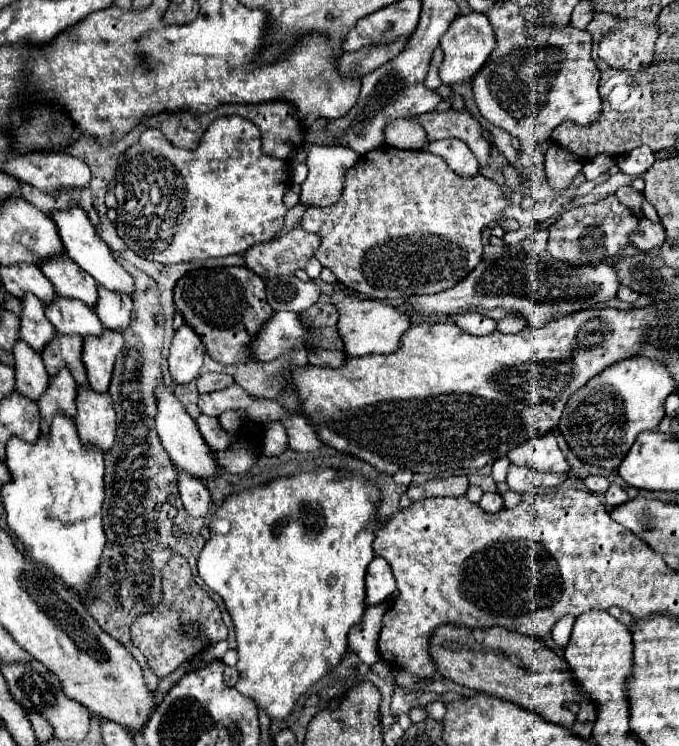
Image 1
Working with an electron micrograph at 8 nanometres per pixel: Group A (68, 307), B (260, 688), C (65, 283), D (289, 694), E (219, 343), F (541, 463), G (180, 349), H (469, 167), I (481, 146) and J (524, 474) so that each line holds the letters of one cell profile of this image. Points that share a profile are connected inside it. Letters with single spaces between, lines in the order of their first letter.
A
B D
C
E
F
G
H
I
J

